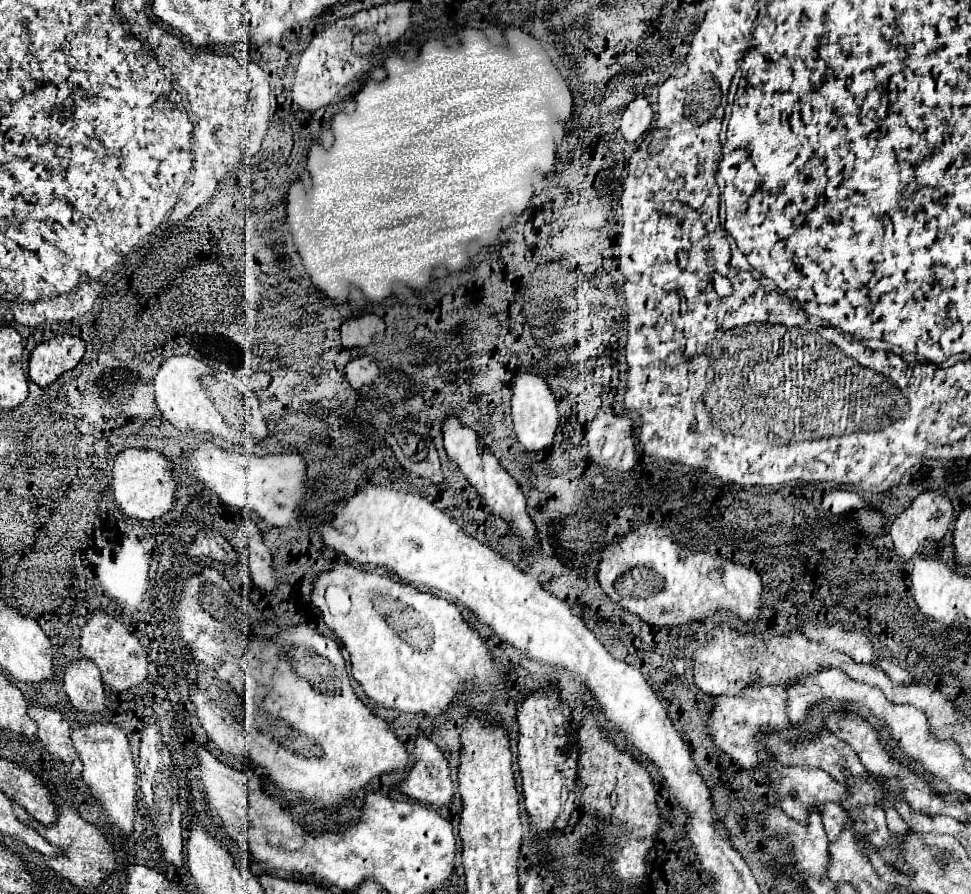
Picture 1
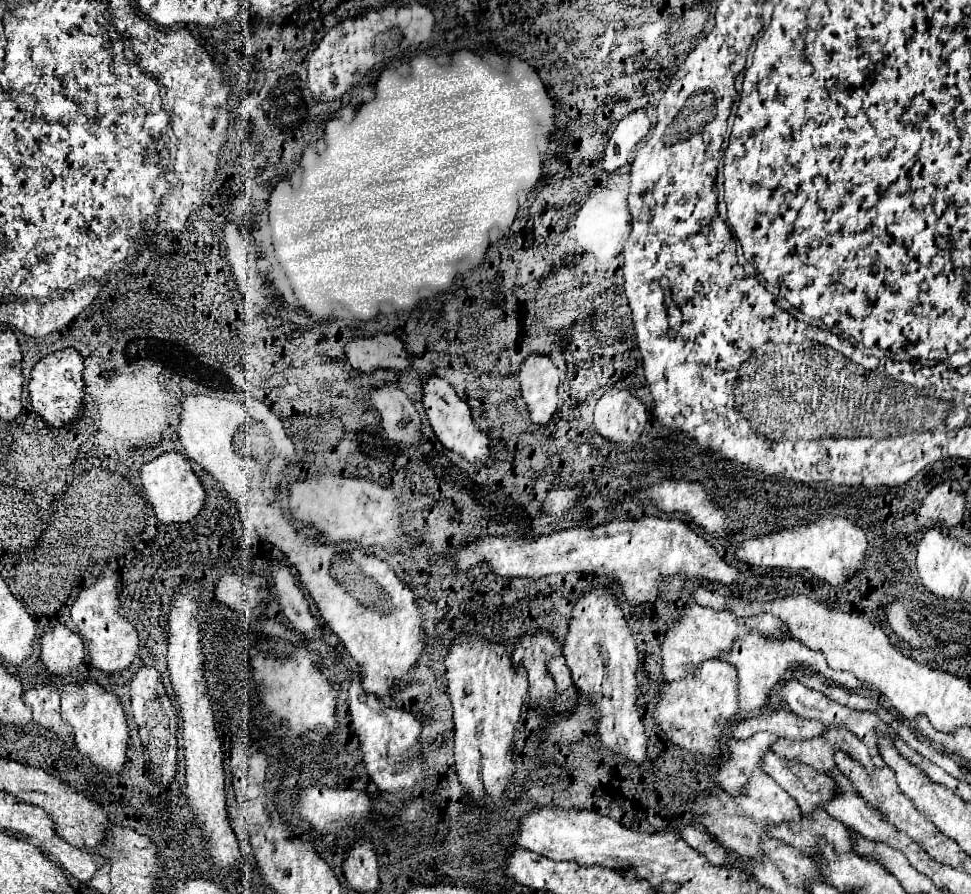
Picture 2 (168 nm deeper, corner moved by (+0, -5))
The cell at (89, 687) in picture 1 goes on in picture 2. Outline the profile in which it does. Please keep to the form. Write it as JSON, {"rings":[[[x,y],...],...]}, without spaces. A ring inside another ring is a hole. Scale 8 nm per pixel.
{"rings":[[[63,625],[49,627],[41,637],[41,659],[55,675],[73,675],[83,667],[83,643]]]}

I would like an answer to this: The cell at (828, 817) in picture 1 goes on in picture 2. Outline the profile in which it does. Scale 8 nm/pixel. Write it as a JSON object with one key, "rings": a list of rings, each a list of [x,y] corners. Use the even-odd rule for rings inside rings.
{"rings":[[[767,751],[763,755],[763,767],[761,767],[771,779],[777,781],[779,787],[783,787],[801,807],[801,811],[813,811],[815,807],[823,807],[823,803],[833,797],[835,783],[829,781],[831,787],[821,787],[823,775],[819,775],[813,767],[805,767],[803,763],[789,761],[785,757],[775,755],[773,751]]]}

